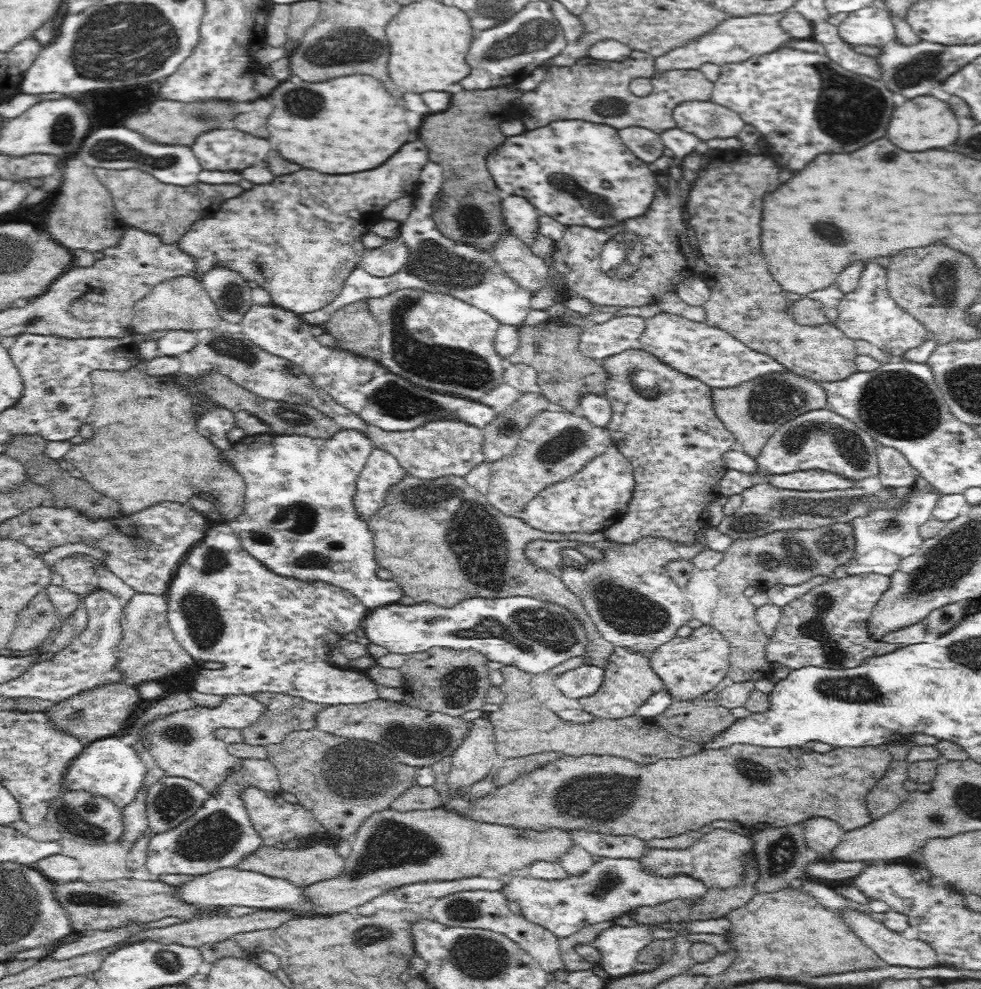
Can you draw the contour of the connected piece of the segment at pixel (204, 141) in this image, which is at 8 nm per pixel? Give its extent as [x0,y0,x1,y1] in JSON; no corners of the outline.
[192,126,272,172]

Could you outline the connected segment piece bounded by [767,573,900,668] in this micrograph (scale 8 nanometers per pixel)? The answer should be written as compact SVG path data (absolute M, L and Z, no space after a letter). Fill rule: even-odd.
M872 573L848 576L814 586L800 600L794 600L784 607L781 619L774 626L774 634L767 638L768 644L784 642L790 646L800 646L800 658L822 658L822 665L828 668L852 668L864 657L892 652L900 645L876 639L870 631L874 608L890 584L890 576ZM802 642L812 642L812 646L802 648Z

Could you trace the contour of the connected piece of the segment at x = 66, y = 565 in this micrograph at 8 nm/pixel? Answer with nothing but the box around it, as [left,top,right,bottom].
[53,557,97,596]

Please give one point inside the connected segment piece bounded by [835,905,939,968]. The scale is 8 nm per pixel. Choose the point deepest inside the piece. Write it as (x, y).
(895, 949)

